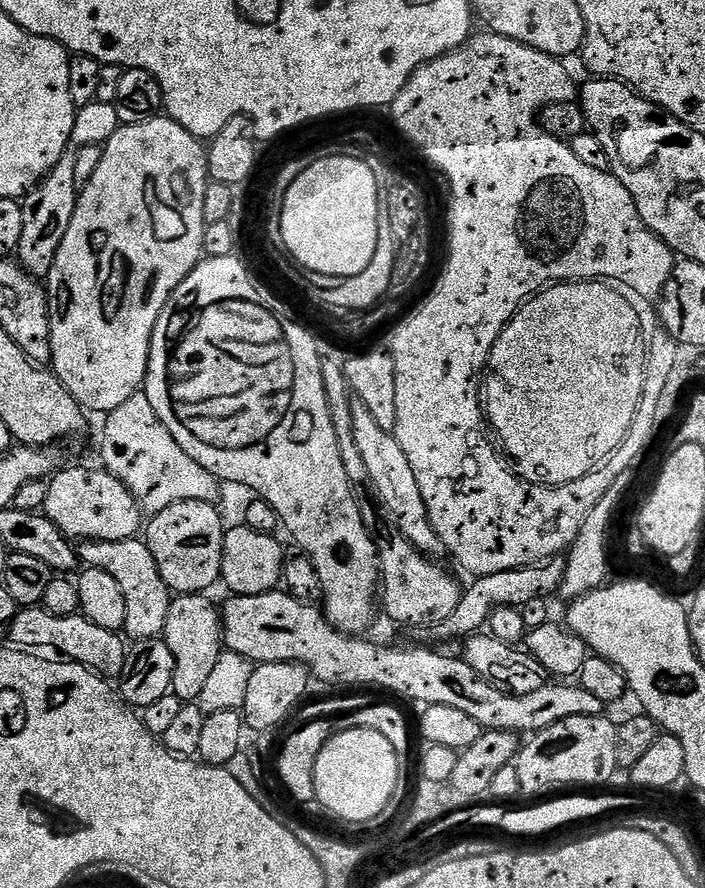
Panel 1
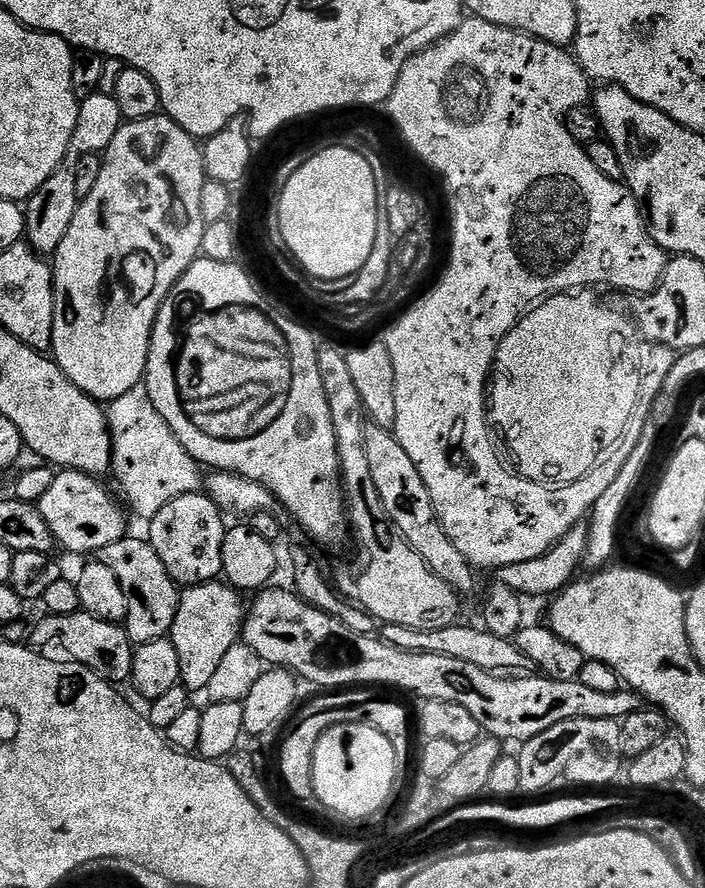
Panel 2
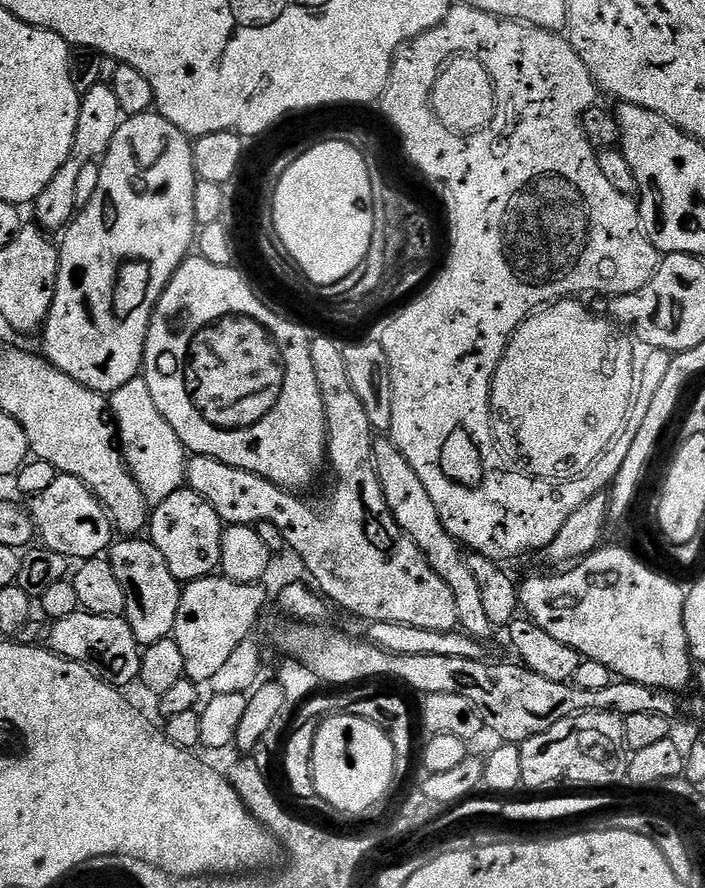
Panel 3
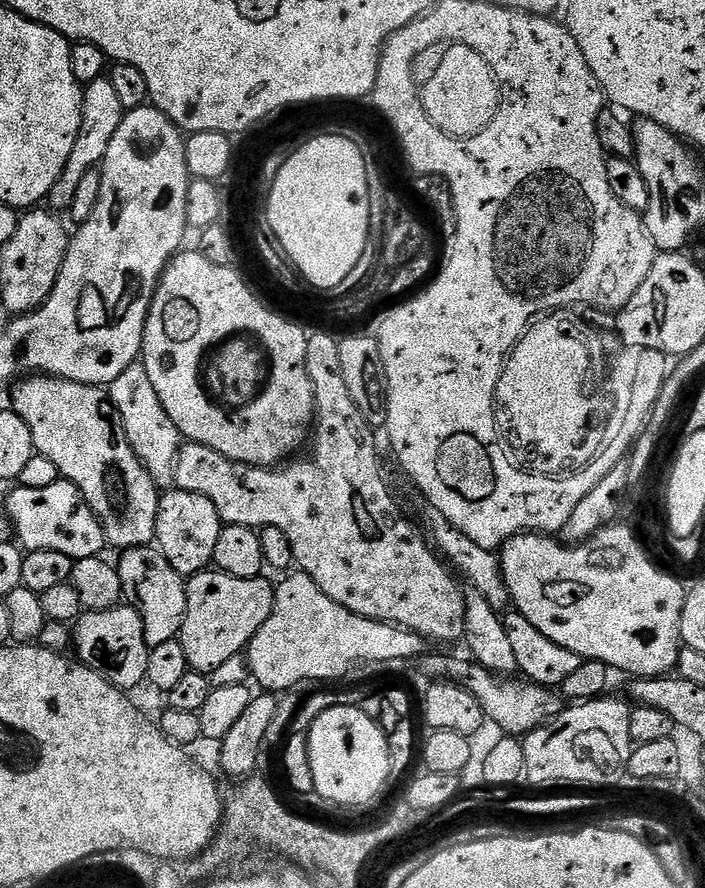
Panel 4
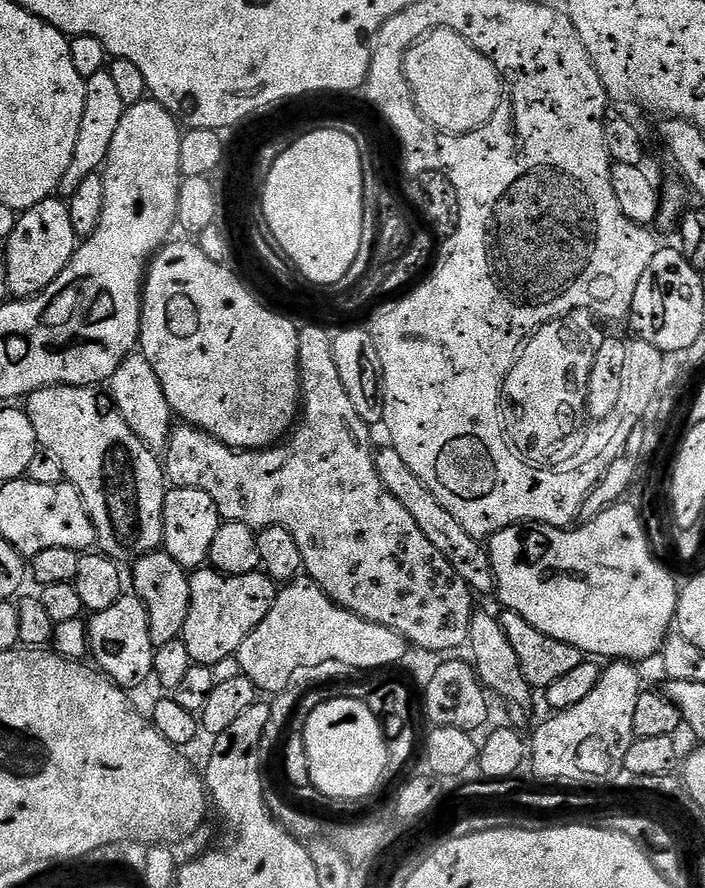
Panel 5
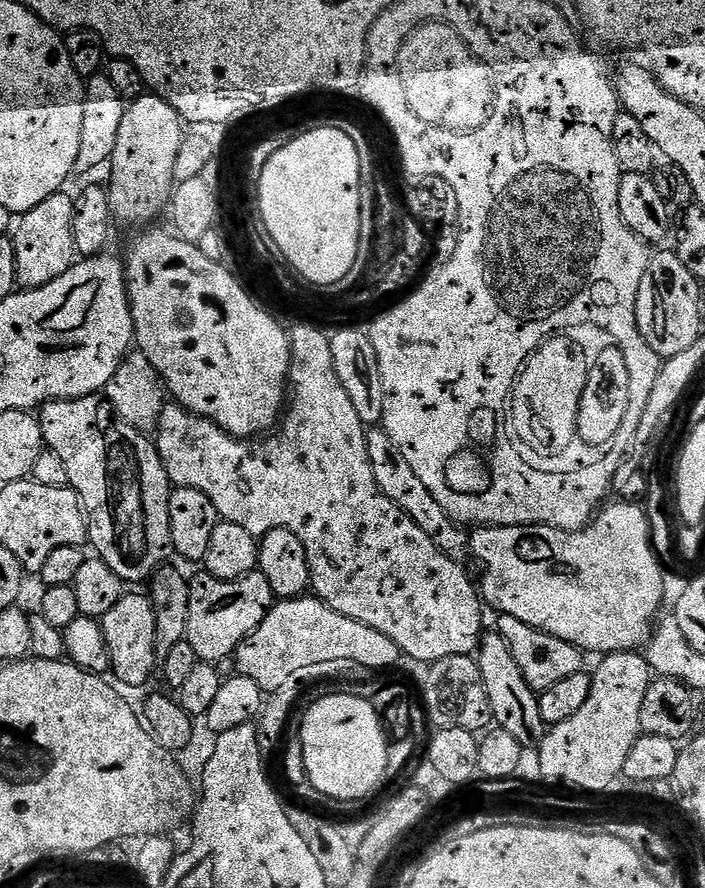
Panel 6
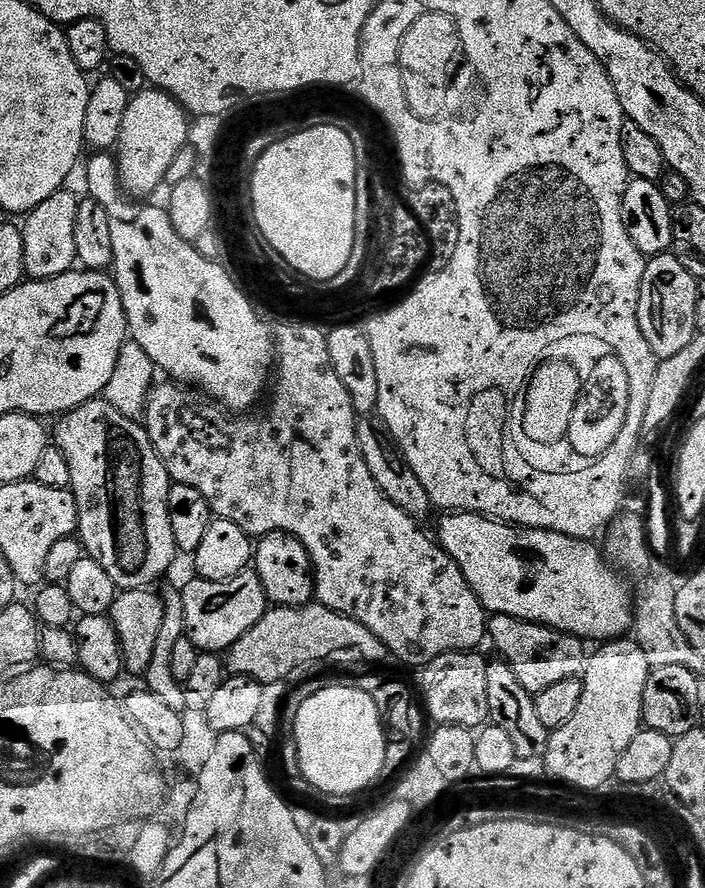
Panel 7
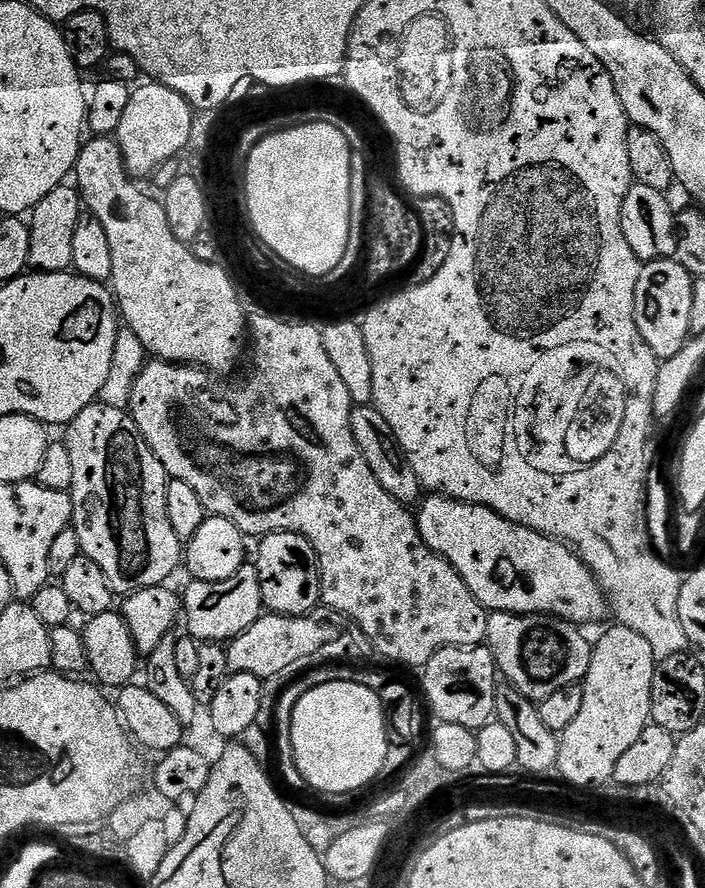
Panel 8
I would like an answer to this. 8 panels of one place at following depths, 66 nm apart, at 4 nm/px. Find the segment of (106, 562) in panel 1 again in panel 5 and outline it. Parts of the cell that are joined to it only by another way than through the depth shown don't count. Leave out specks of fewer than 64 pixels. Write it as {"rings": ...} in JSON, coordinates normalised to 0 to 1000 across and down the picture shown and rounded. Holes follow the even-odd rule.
{"rings":[[[223,619],[196,628],[186,636],[186,666],[207,682],[213,696],[213,718],[223,730],[235,723],[257,720],[264,705],[264,691],[270,687],[270,649],[262,640],[252,637],[247,628],[231,619]]]}

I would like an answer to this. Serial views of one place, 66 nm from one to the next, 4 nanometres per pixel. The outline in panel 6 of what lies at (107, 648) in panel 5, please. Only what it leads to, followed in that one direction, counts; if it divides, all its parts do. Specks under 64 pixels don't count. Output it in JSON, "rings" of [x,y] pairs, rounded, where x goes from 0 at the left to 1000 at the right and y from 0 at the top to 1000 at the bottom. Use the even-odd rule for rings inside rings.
{"rings":[[[183,666],[167,677],[162,687],[156,687],[145,696],[148,705],[148,717],[150,718],[150,727],[153,729],[153,747],[157,756],[165,756],[165,761],[176,770],[193,775],[197,770],[204,770],[216,761],[216,756],[223,756],[224,740],[221,738],[221,711],[224,709],[224,700],[221,699],[221,688],[216,681],[214,670],[199,667]]]}

